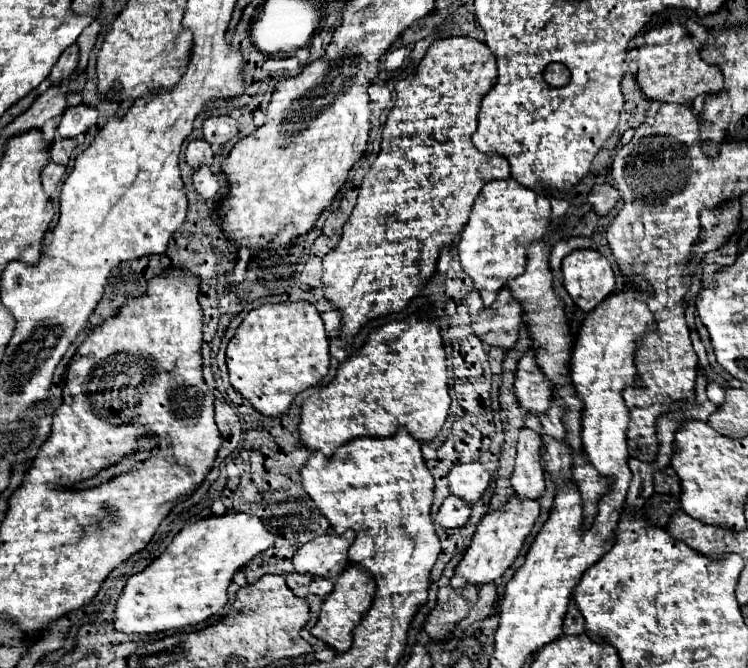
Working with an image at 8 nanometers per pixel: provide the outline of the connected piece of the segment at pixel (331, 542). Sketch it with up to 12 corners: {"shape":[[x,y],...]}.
{"shape":[[318,536],[292,556],[294,570],[332,580],[348,566],[344,536]]}

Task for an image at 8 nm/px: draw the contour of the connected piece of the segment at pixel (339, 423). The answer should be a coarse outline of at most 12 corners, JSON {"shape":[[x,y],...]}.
{"shape":[[440,320],[374,328],[302,404],[332,456],[404,426],[430,442],[450,408]]}

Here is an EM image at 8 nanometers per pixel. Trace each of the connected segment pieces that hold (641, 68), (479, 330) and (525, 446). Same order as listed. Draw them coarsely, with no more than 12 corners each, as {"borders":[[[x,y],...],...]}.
{"borders":[[[680,22],[644,33],[636,80],[648,98],[690,104],[722,90]],[[508,286],[484,308],[470,290],[468,302],[474,334],[506,350],[516,344],[522,306]],[[522,428],[510,476],[520,498],[544,494],[540,436]]]}

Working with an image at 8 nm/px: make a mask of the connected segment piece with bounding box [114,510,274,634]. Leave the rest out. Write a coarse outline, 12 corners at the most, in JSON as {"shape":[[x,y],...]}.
{"shape":[[258,516],[186,524],[126,580],[114,626],[182,630],[274,544]]}

